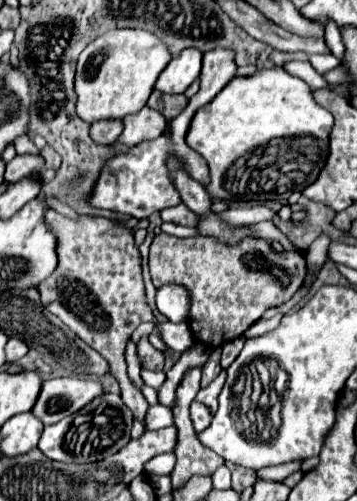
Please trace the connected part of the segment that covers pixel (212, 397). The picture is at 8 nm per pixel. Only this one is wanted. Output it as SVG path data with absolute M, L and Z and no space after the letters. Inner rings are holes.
M222 371L208 387L200 389L198 395L196 395L196 401L204 403L204 405L208 405L212 411L216 411L216 407L218 407L218 393L220 393L220 389L222 389L222 385L224 385L224 377L226 377L226 373Z

